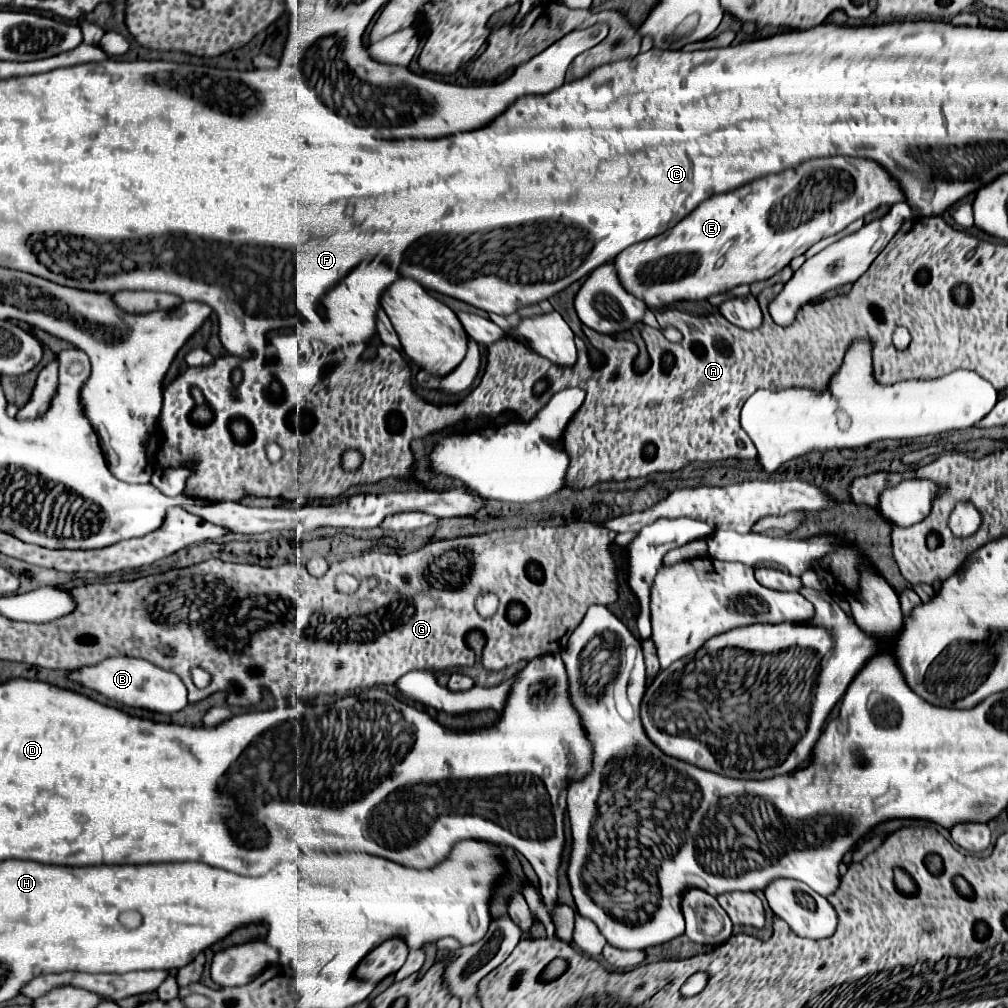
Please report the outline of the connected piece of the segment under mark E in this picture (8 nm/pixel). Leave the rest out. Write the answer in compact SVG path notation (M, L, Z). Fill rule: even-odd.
M813 158L779 174L755 180L741 190L721 194L705 200L689 218L683 218L673 230L649 240L629 246L613 260L623 288L649 308L661 308L679 300L705 300L713 294L727 292L739 284L753 284L771 278L785 268L795 256L803 254L815 242L841 232L845 226L877 210L879 206L893 206L905 200L899 182L879 164L865 158Z

